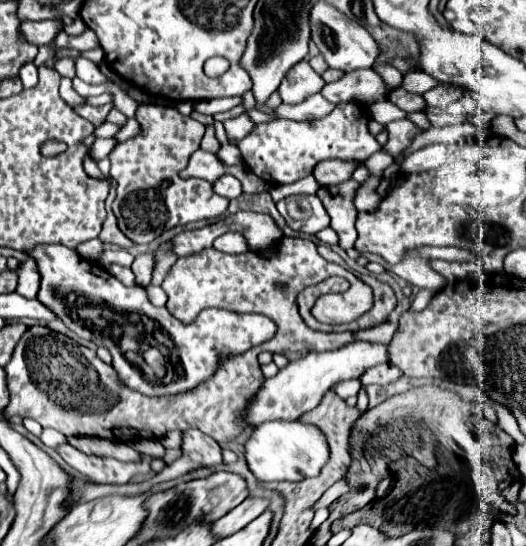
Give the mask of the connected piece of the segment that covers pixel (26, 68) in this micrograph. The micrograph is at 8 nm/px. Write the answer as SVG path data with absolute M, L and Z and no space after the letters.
M35 63L23 65L21 71L19 71L19 77L21 77L21 81L23 81L23 87L25 87L25 89L31 89L31 87L37 83L37 67L35 67Z

